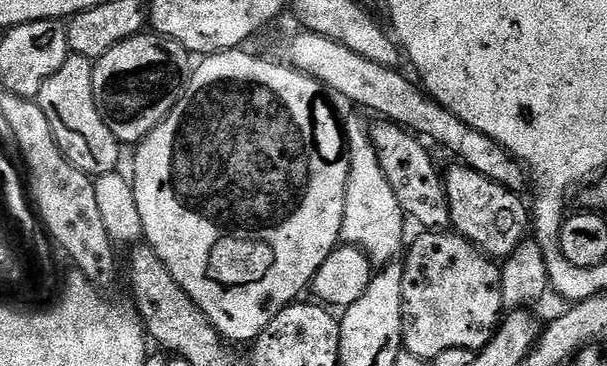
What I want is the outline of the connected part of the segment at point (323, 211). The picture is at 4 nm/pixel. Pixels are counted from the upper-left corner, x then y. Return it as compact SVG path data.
M235 49L232 51L221 51L219 55L212 55L201 60L202 63L193 68L192 74L189 76L188 82L181 95L178 96L178 102L174 108L166 114L166 120L160 125L156 125L156 129L152 129L149 135L137 144L134 155L134 175L132 174L132 182L134 184L134 196L136 197L136 209L140 209L140 221L142 222L142 234L145 242L156 253L156 257L160 257L160 261L164 261L164 265L168 269L168 273L172 273L172 277L180 285L180 289L184 289L184 293L188 293L188 297L195 305L201 309L203 313L210 319L210 323L218 330L219 336L223 340L234 343L246 343L257 339L258 334L268 325L268 321L272 321L272 317L276 317L276 313L280 313L285 307L290 306L299 298L298 295L302 290L309 288L314 281L314 274L320 269L320 265L324 265L324 261L334 252L335 247L339 246L341 237L341 222L344 221L345 209L345 187L349 177L349 157L347 155L347 140L344 130L343 120L338 117L338 107L335 96L327 91L323 83L318 83L310 75L301 75L294 68L285 66L277 61L269 63L266 59L257 59L254 55L249 55L246 49Z

